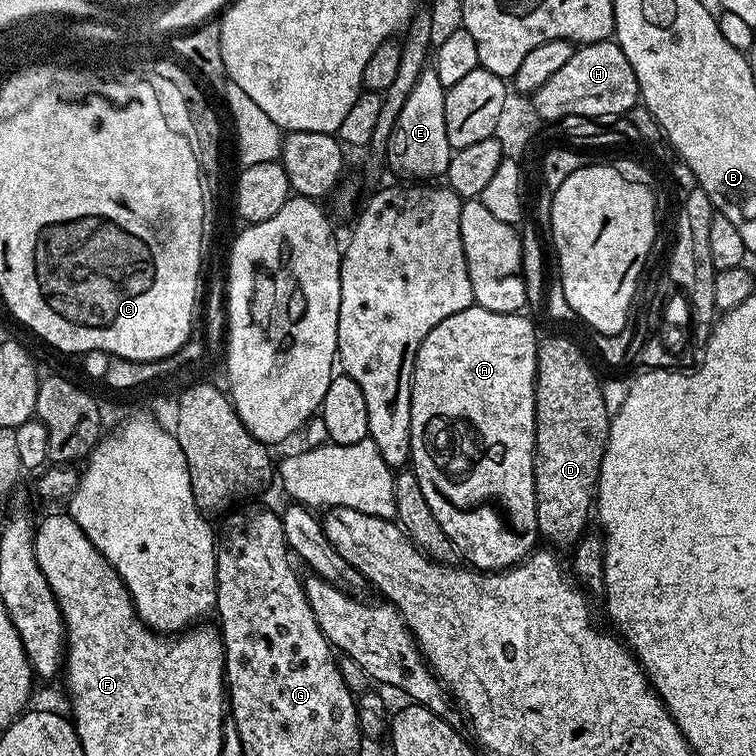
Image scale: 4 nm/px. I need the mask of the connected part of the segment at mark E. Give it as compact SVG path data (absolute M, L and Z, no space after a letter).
M427 64L419 74L418 82L407 95L402 114L396 120L396 128L388 140L385 160L389 173L409 180L434 180L443 177L449 168L453 149L446 137L445 94L438 79L435 65Z

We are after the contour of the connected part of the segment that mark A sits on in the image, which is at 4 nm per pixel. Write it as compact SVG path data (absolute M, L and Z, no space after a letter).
M471 307L466 310L458 310L458 314L450 314L450 318L442 318L442 322L438 322L438 326L434 326L434 330L430 330L430 334L426 334L426 338L418 346L416 351L416 361L412 367L412 405L410 406L410 442L408 447L410 449L410 464L418 464L418 436L420 436L420 430L422 430L422 424L426 422L428 416L436 414L436 410L440 410L440 414L462 414L462 416L474 416L474 422L484 430L488 428L488 420L490 420L490 412L492 412L492 428L502 428L502 442L514 442L516 444L516 450L518 450L518 456L520 456L520 462L522 462L522 470L526 470L526 476L528 476L528 470L534 470L536 465L536 345L538 343L538 335L536 336L536 328L527 320L527 315L511 312L510 314L498 314L494 310L486 310L485 308Z

